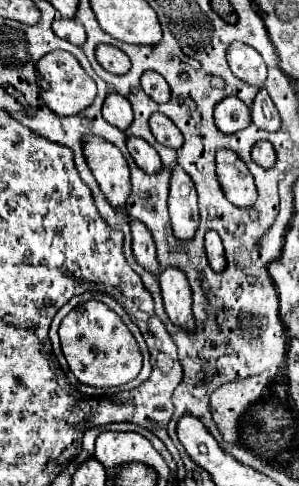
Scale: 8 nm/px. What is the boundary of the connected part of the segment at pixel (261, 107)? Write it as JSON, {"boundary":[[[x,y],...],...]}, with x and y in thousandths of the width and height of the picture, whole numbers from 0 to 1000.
{"boundary":[[[870,183],[849,216],[843,216],[843,249],[883,270],[930,270],[936,265],[936,237],[896,195],[890,183]]]}

